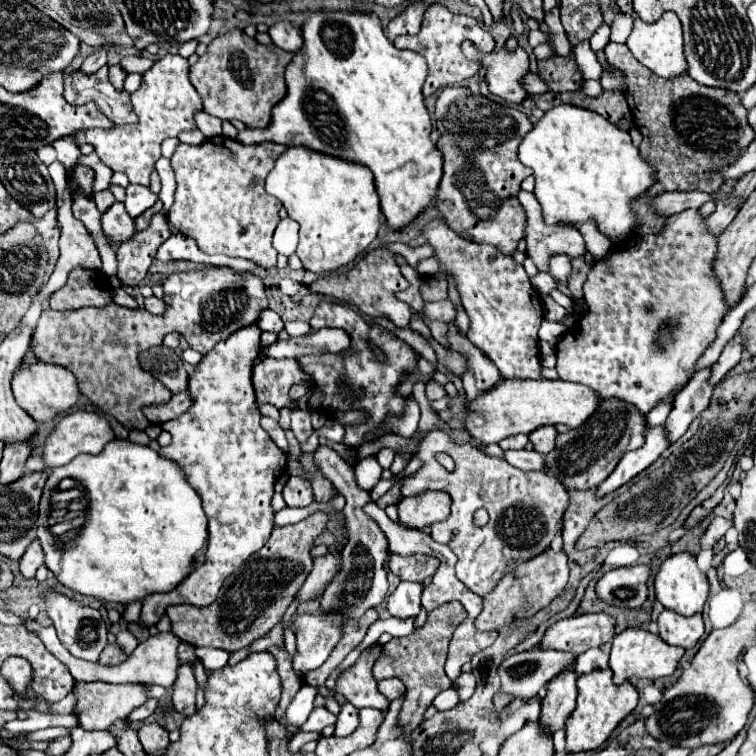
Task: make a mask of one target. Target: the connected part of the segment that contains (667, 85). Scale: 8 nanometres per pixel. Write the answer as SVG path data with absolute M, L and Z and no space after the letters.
M609 42L605 46L605 56L613 66L627 72L627 102L633 112L635 126L643 134L639 150L643 158L647 156L645 160L653 168L653 176L657 180L649 190L645 190L645 194L633 200L637 226L627 236L659 232L665 218L647 208L649 198L665 190L701 190L707 194L717 192L723 180L711 178L709 170L731 164L751 144L755 130L747 124L747 110L735 92L729 92L725 88L705 88L697 84L689 74L677 76L677 80L659 78L633 58L627 44Z

